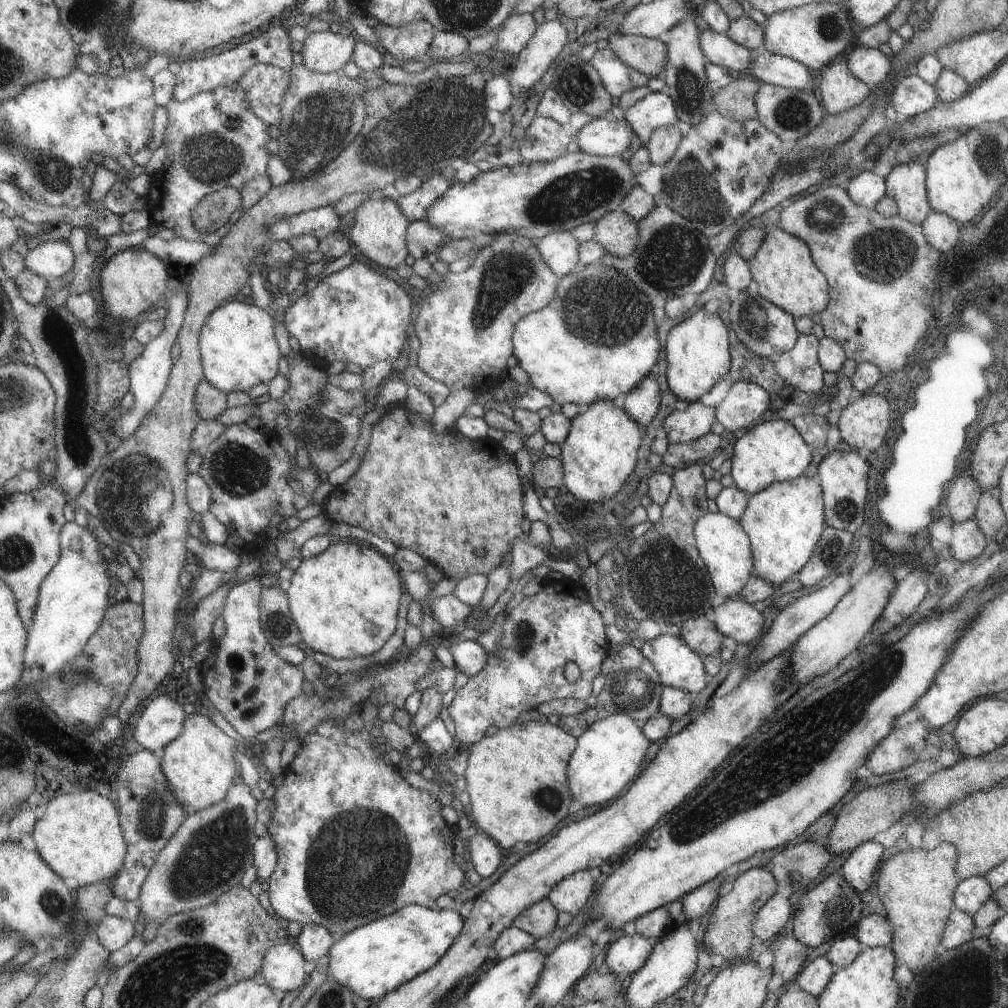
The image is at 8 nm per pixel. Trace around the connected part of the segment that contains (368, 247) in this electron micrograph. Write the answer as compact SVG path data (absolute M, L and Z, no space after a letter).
M373 194L368 202L364 202L356 210L350 240L368 259L386 268L397 270L405 264L408 256L411 255L408 238L411 224L409 217L406 216L397 200Z

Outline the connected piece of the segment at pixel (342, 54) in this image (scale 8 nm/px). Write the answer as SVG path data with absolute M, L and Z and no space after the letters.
M327 31L311 33L304 42L303 65L312 72L333 73L353 60L358 40L352 36Z

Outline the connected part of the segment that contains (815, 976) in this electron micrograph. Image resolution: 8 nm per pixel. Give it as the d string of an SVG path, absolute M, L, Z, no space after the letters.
M825 956L818 957L812 962L808 962L800 970L800 973L794 979L796 982L795 988L818 997L836 972L835 967L830 964Z

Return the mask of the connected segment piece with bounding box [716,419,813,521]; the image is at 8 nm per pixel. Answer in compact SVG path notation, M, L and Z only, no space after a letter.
M785 419L765 421L745 430L734 444L734 452L729 459L732 463L730 476L734 488L722 488L716 496L718 513L739 521L747 508L750 496L769 487L774 482L792 480L805 473L812 460L813 448L806 444L791 421Z

